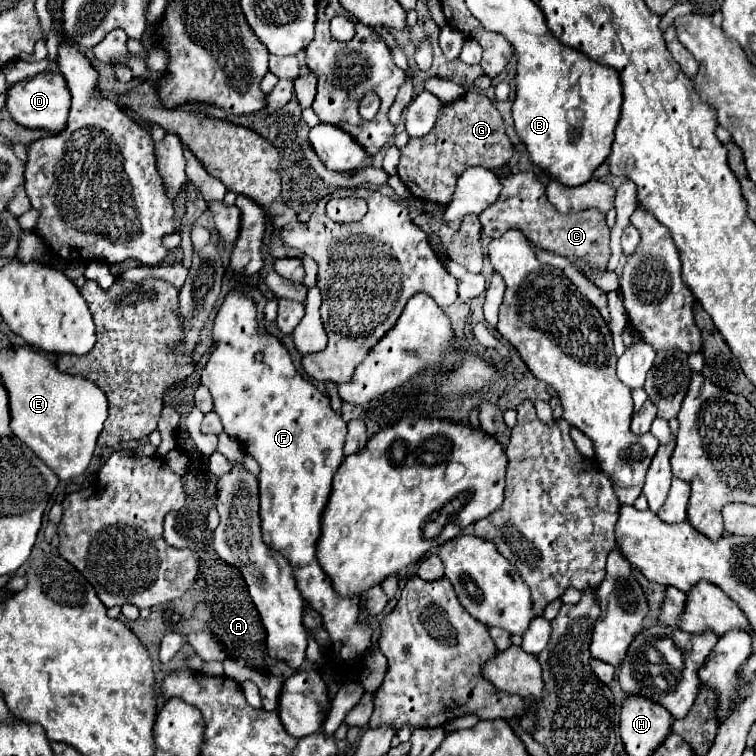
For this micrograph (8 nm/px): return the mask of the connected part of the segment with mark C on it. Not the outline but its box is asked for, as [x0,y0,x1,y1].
[479,172,609,268]

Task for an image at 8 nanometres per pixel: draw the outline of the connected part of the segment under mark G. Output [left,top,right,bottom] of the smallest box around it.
[397,92,513,204]

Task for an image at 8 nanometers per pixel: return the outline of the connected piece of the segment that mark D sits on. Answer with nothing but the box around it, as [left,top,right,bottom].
[5,72,71,130]

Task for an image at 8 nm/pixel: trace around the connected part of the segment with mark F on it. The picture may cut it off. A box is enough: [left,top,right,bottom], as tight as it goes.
[201,292,373,670]

